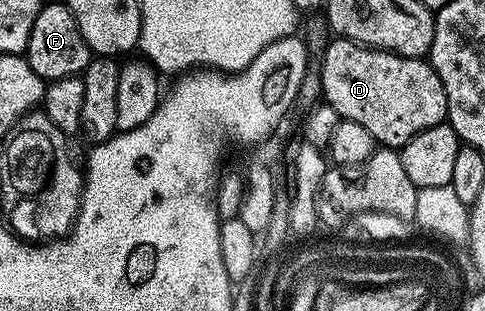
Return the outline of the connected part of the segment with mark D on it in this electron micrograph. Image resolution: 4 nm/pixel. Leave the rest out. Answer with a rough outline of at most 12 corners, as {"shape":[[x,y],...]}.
{"shape":[[337,37],[321,93],[385,149],[446,122],[424,58]]}

